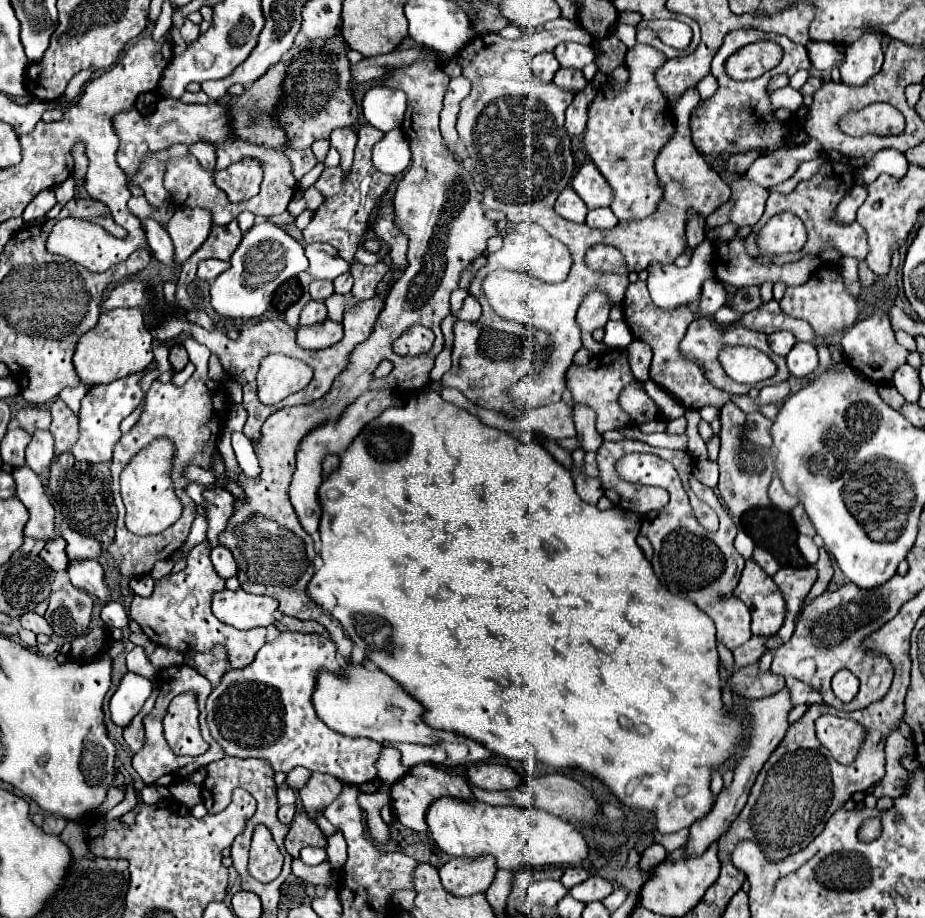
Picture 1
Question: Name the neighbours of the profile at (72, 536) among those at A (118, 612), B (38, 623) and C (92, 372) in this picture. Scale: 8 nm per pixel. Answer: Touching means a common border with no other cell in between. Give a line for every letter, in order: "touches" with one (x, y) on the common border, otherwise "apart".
A: apart
B: apart
C: apart

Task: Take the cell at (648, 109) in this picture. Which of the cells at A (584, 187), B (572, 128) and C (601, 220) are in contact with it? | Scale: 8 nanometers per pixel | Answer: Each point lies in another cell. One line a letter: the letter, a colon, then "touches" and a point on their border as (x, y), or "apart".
A: touches (604, 178)
B: touches (588, 109)
C: touches (614, 213)

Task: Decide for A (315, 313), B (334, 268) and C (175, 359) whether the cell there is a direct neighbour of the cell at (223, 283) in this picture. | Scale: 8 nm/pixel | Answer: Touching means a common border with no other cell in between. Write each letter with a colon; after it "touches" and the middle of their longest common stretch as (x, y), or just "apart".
A: apart
B: touches (306, 257)
C: apart

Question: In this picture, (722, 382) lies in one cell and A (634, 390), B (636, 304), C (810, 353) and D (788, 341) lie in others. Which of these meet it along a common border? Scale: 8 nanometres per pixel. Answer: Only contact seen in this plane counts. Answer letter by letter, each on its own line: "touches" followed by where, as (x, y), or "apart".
A: apart
B: touches (701, 368)
C: touches (787, 368)
D: touches (772, 349)

